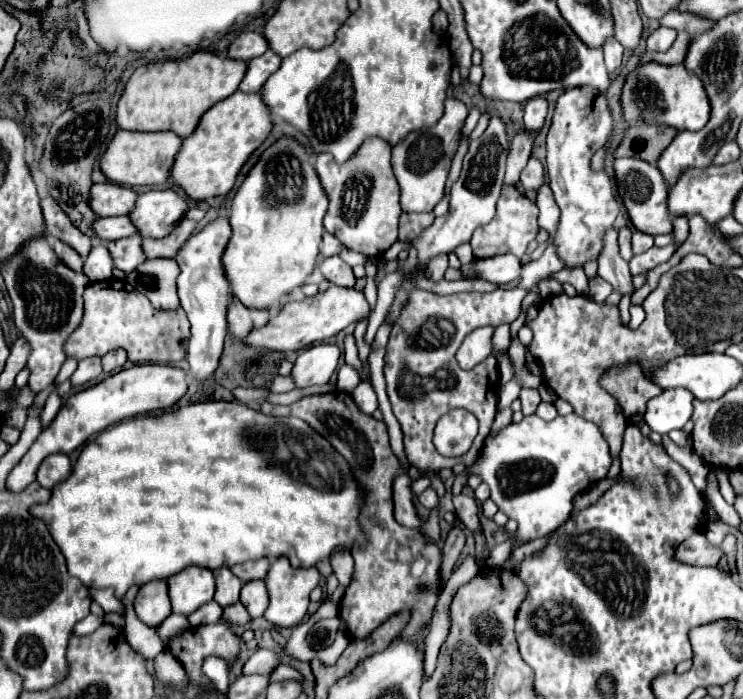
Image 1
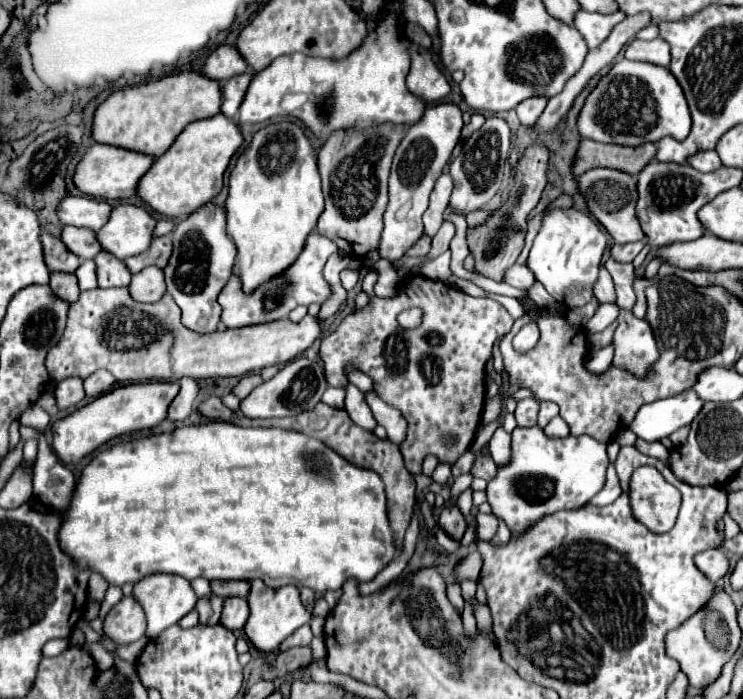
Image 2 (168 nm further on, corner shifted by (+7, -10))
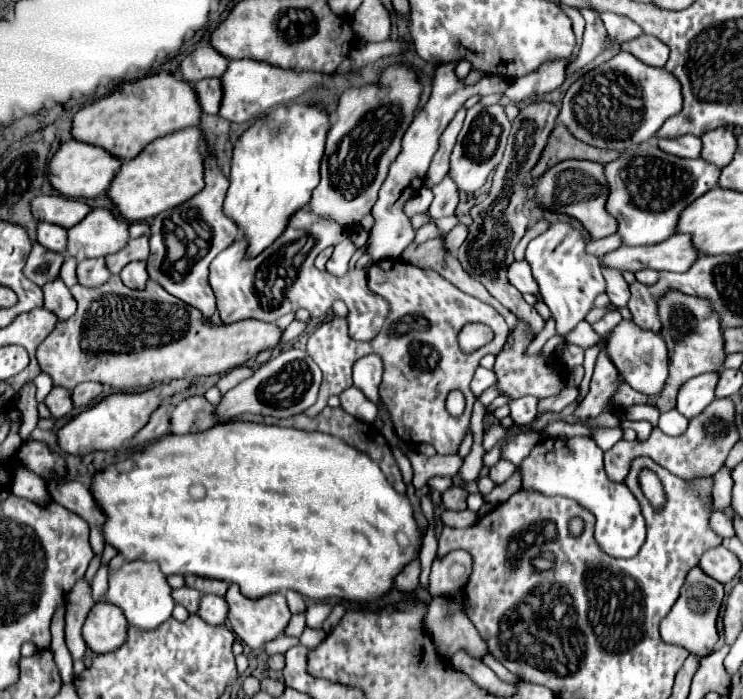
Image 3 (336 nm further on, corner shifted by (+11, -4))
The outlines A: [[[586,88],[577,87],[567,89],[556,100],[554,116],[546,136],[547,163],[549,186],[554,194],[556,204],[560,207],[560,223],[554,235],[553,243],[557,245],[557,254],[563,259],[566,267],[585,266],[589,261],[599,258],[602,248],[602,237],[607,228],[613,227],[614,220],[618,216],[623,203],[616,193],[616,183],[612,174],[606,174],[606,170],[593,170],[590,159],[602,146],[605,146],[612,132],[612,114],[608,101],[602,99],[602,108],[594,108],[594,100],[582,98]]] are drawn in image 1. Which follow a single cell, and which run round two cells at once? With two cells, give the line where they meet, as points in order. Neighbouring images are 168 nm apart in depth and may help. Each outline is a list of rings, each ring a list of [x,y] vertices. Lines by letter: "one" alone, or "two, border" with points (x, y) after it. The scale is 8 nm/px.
A: one

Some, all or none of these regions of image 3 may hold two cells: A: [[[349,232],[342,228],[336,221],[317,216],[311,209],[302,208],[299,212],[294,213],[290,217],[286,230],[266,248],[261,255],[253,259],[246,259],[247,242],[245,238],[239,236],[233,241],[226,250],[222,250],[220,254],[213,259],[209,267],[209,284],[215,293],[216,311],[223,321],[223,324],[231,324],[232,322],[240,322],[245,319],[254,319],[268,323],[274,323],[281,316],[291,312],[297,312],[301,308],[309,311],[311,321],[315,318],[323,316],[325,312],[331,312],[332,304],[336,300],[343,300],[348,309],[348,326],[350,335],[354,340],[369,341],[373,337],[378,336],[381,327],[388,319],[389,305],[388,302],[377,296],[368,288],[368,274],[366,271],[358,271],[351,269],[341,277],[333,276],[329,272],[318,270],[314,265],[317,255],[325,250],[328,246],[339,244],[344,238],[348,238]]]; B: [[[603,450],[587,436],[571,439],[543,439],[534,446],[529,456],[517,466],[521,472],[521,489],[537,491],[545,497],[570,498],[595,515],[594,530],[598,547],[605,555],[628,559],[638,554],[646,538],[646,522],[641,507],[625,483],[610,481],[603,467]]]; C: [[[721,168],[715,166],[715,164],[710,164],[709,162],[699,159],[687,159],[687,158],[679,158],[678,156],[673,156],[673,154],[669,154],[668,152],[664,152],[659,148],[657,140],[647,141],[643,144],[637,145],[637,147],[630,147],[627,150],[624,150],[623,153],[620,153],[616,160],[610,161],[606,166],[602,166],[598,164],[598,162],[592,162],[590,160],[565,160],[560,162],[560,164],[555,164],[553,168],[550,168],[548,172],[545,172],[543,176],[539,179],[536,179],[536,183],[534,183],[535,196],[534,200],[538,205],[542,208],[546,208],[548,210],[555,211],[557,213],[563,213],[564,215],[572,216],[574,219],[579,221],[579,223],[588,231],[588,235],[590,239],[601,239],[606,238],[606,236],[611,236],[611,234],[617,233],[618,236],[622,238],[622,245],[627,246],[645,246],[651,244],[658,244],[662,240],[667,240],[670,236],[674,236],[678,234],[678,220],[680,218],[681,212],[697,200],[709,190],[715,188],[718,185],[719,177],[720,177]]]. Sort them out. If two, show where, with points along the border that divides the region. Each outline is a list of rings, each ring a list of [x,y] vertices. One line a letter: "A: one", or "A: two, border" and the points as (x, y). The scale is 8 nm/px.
A: one
B: one
C: two, border (604, 167), (604, 175), (608, 181), (605, 206), (617, 222), (616, 232)

